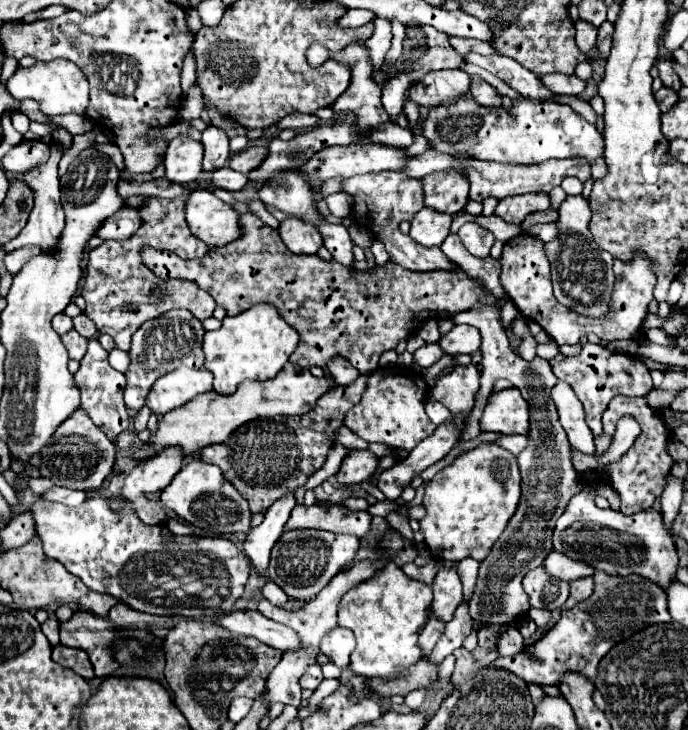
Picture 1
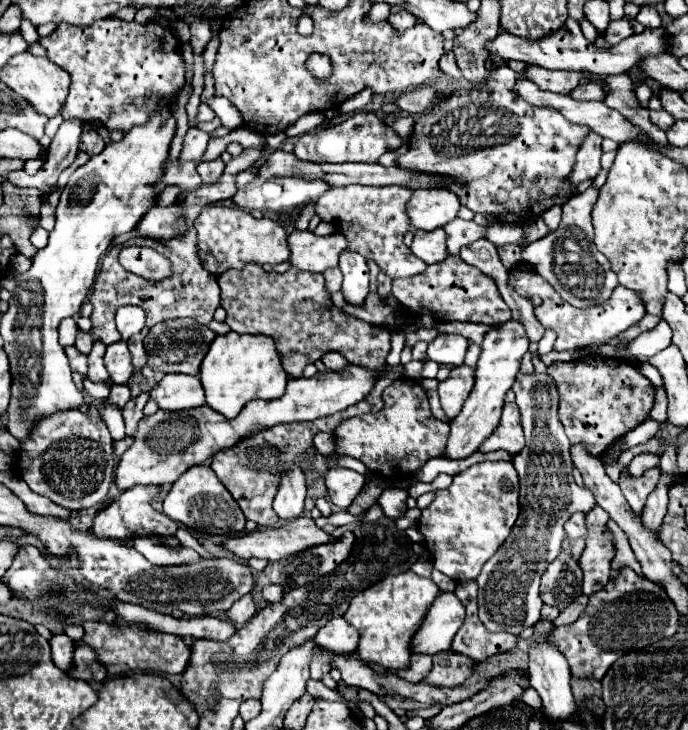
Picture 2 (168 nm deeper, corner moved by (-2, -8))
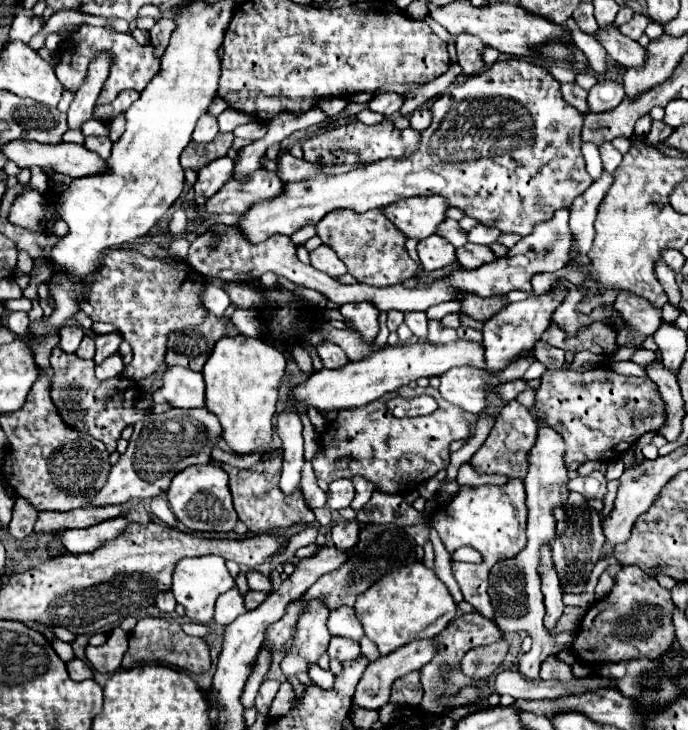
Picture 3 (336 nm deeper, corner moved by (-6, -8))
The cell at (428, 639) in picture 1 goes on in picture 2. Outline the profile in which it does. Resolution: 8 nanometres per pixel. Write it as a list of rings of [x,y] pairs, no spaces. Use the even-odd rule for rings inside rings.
[[[413,654],[411,656],[411,668],[407,672],[397,672],[397,674],[401,678],[409,680],[409,682],[419,682],[419,680],[423,680],[431,672],[431,664],[433,664],[433,656]]]

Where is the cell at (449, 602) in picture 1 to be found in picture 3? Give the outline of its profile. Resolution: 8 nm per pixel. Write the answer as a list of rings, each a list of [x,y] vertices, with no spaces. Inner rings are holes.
[[[427,638],[427,640],[415,640],[403,648],[397,648],[395,652],[391,652],[391,656],[381,656],[377,660],[373,660],[365,674],[361,676],[359,684],[357,684],[357,690],[355,690],[355,696],[353,696],[353,702],[355,706],[359,708],[367,708],[367,710],[381,710],[387,702],[389,702],[389,696],[391,696],[391,684],[399,678],[399,676],[405,676],[407,672],[413,672],[413,670],[421,670],[423,664],[427,664],[433,656],[435,656],[437,648],[435,648],[435,642],[433,638]]]

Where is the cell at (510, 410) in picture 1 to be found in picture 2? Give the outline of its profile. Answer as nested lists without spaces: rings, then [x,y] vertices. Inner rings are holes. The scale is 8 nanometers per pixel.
[[[505,404],[503,406],[503,416],[495,432],[481,444],[481,452],[491,452],[491,450],[507,450],[509,454],[521,452],[525,446],[525,436],[519,420],[519,408],[517,404]]]

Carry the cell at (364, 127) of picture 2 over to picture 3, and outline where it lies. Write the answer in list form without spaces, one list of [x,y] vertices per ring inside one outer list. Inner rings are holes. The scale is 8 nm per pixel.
[[[385,118],[381,124],[365,126],[357,120],[351,120],[347,124],[341,124],[339,128],[329,128],[319,132],[317,136],[311,136],[303,142],[303,158],[313,164],[369,164],[385,158],[401,160],[403,156],[411,156],[415,148],[419,148],[419,132],[413,128],[397,130],[389,118]]]

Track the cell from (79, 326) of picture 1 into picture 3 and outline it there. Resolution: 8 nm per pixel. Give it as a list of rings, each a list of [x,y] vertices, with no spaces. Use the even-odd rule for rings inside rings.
[[[91,334],[85,336],[85,340],[81,342],[81,346],[79,346],[79,350],[77,350],[75,354],[77,354],[79,358],[87,358],[87,360],[91,360],[91,358],[95,356],[95,340],[93,340]]]

